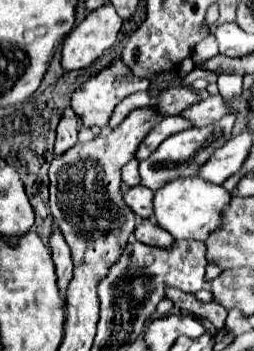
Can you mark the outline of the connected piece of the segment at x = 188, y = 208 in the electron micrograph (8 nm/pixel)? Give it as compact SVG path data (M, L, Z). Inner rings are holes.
M184 177L160 187L154 193L154 221L158 227L166 229L174 239L196 239L206 241L208 235L220 227L222 209L230 201L230 193L222 185L206 183L198 177Z

